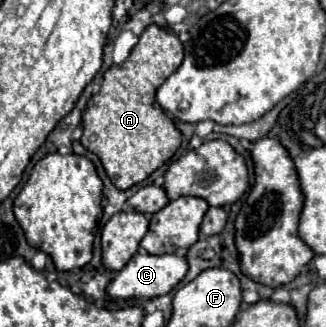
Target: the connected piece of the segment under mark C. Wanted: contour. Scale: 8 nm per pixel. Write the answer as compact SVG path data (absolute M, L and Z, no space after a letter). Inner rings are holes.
M138 251L136 255L132 255L132 259L124 265L122 271L118 271L112 281L106 287L106 293L112 299L140 299L140 297L160 297L170 293L186 275L188 271L188 263L184 257L170 253L170 255L148 255L144 251Z

